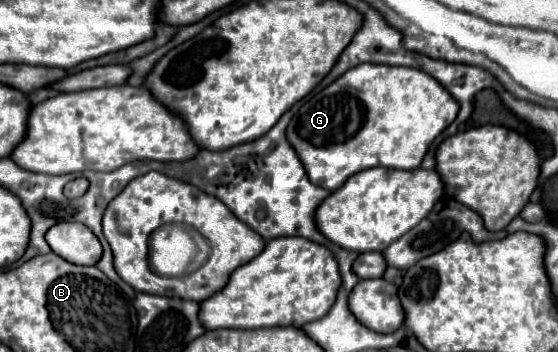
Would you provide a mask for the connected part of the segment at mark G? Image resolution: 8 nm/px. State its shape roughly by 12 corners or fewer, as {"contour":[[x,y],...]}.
{"contour":[[361,63],[287,127],[311,183],[417,169],[457,101]]}

